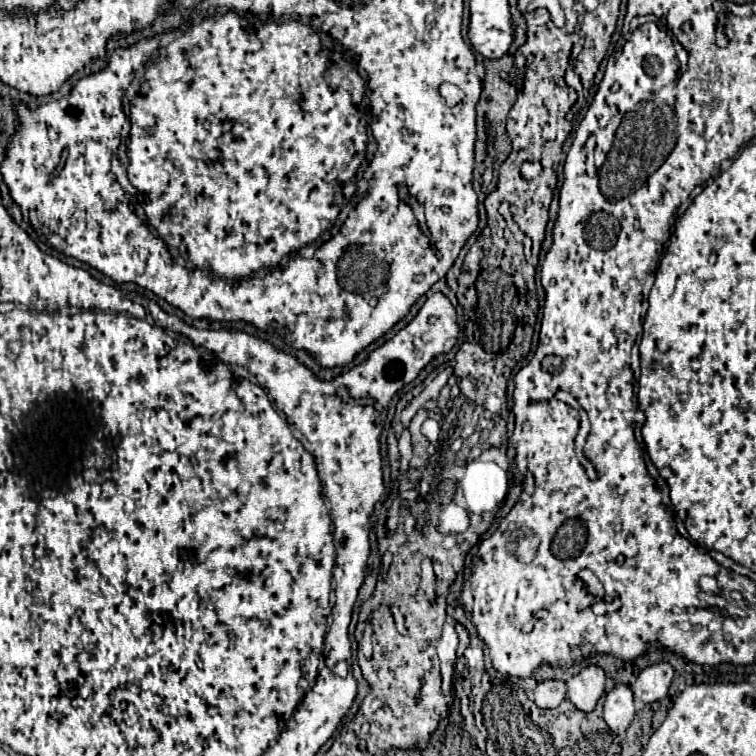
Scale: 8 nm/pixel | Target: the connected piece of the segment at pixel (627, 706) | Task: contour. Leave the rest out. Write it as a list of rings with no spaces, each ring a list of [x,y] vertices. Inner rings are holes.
[[[620,684],[612,692],[606,694],[604,720],[610,728],[610,732],[614,732],[618,736],[624,734],[628,730],[628,726],[632,724],[634,714],[636,714],[636,708],[634,708],[634,698],[630,692],[630,686]]]

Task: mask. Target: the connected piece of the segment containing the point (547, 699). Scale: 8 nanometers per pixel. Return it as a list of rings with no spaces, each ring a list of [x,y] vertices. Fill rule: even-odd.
[[[546,680],[534,690],[534,704],[542,710],[552,710],[560,706],[566,698],[566,684],[562,680]]]

